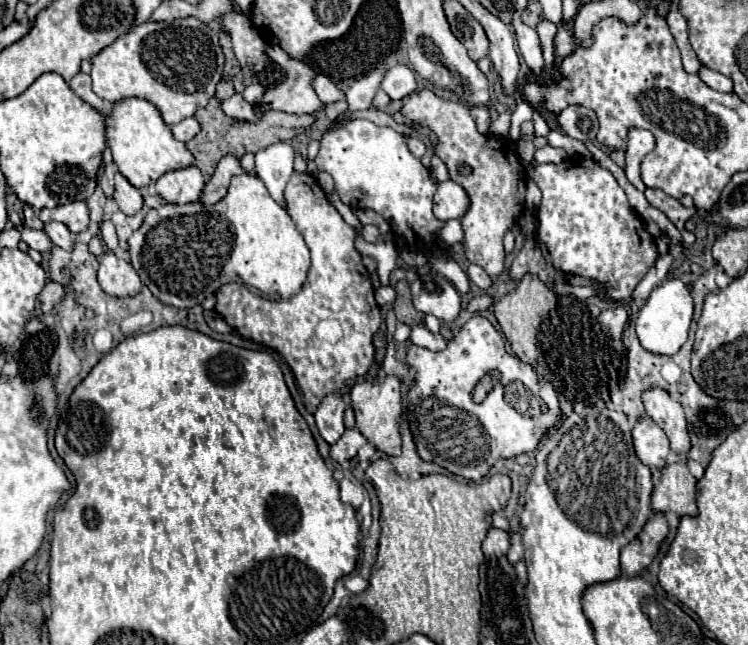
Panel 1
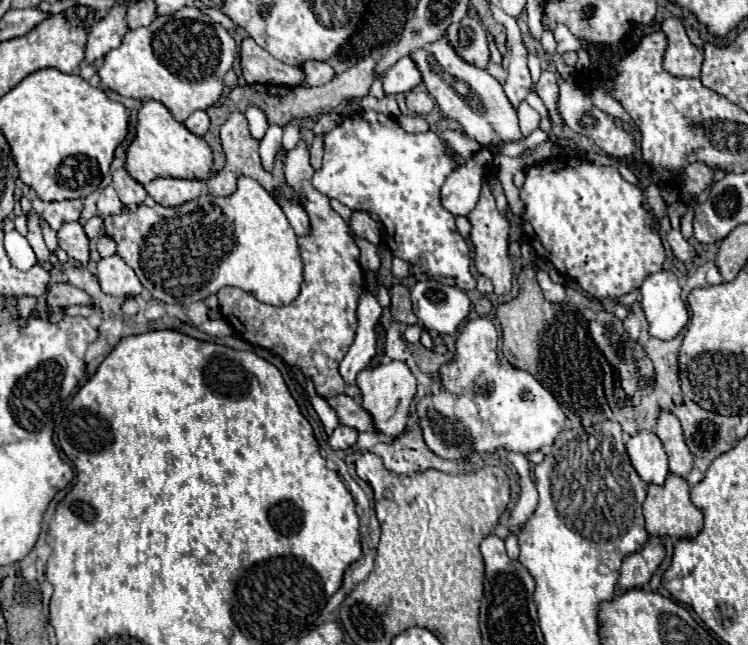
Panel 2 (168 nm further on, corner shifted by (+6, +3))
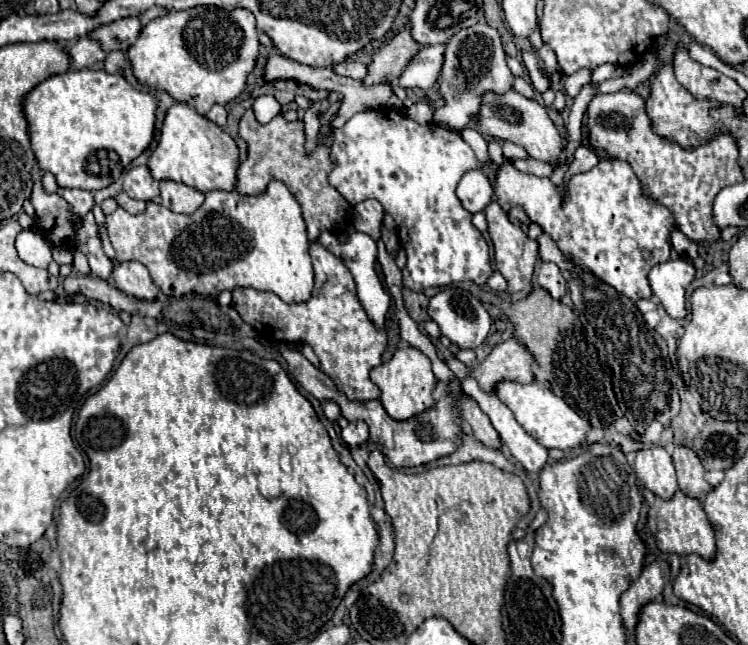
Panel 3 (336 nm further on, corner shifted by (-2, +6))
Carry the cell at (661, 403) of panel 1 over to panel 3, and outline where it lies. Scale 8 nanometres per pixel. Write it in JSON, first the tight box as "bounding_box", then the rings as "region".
{"bounding_box":[672,445,712,497],"region":[[[676,445],[672,449],[674,467],[678,473],[678,485],[680,489],[690,497],[704,497],[712,487],[704,479],[704,467],[698,459],[698,455],[684,445]]]}

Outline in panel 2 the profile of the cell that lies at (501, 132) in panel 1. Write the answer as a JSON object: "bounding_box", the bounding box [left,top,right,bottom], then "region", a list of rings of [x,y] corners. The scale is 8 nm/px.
{"bounding_box":[490,4,532,106],"region":[[[490,4],[490,12],[496,22],[500,22],[506,28],[508,44],[510,44],[510,64],[508,64],[508,80],[504,84],[508,100],[512,100],[512,106],[518,106],[530,92],[532,92],[532,78],[528,70],[528,52],[520,36],[520,28],[514,18],[504,14],[500,8]]]}

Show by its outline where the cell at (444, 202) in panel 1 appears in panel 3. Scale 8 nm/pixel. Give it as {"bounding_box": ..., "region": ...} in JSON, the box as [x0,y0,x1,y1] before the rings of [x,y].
{"bounding_box":[456,169,492,213],"region":[[[472,169],[468,173],[464,173],[464,177],[458,183],[456,195],[462,203],[462,207],[470,213],[478,213],[482,211],[490,201],[492,201],[492,185],[488,181],[488,177],[482,173],[482,169]]]}

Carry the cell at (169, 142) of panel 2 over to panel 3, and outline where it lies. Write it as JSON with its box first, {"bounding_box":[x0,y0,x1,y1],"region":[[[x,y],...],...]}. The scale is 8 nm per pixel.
{"bounding_box":[148,103,238,193],"region":[[[174,103],[164,117],[158,145],[148,159],[148,169],[156,181],[172,179],[186,183],[202,193],[222,189],[232,191],[236,185],[238,169],[238,147],[230,135],[226,135],[218,125],[198,115],[186,103]]]}

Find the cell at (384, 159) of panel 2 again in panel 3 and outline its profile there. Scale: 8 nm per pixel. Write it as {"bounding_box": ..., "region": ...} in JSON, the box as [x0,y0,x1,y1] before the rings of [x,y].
{"bounding_box":[328,107,492,291],"region":[[[388,107],[366,109],[348,119],[344,127],[336,129],[330,159],[334,167],[328,175],[328,181],[350,205],[372,197],[380,201],[386,213],[394,217],[400,245],[408,257],[408,263],[402,269],[406,287],[422,291],[426,287],[444,287],[458,281],[474,281],[476,285],[486,283],[486,279],[492,275],[488,243],[470,223],[472,215],[460,205],[460,199],[454,193],[460,177],[470,169],[478,169],[480,163],[458,131],[444,129],[434,123],[432,127],[420,125],[408,119],[404,113]]]}

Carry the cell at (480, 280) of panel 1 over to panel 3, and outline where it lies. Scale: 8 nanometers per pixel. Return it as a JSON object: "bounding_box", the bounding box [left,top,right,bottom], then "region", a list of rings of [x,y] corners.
{"bounding_box":[486,271,506,293],"region":[[[494,271],[494,273],[488,277],[486,285],[488,285],[492,291],[496,291],[496,293],[504,293],[504,291],[506,291],[506,279],[504,279],[498,271]]]}

